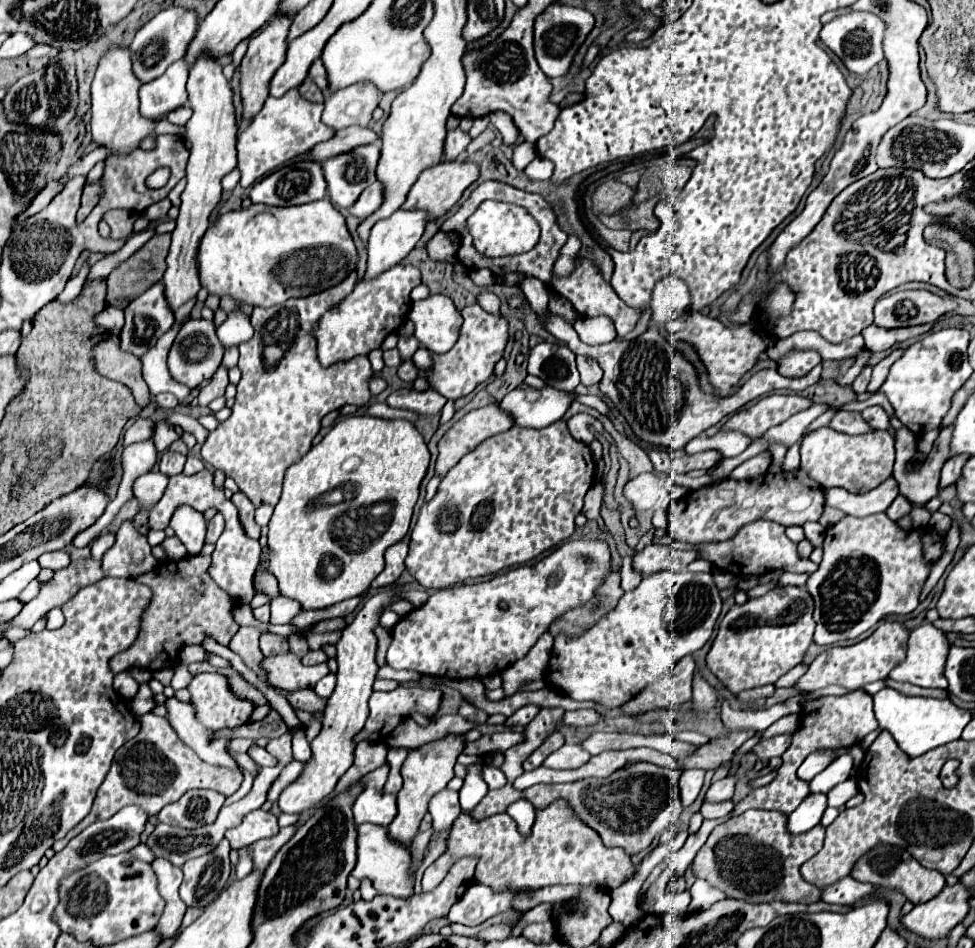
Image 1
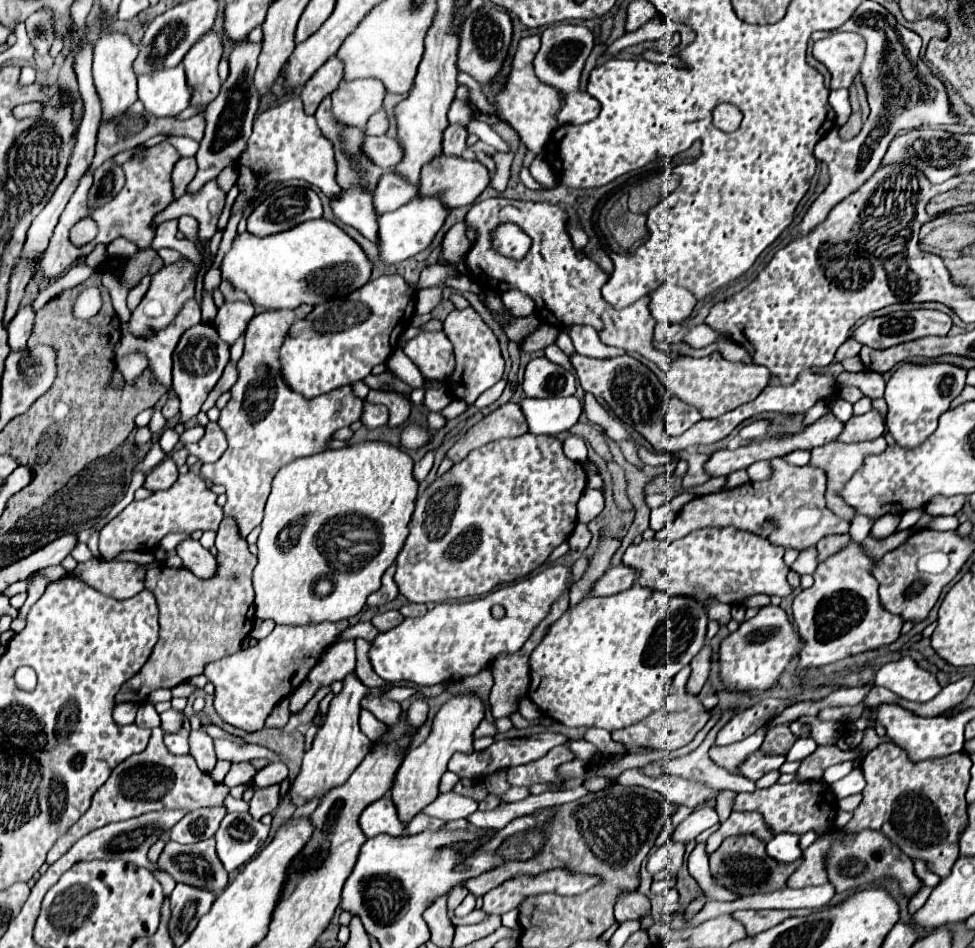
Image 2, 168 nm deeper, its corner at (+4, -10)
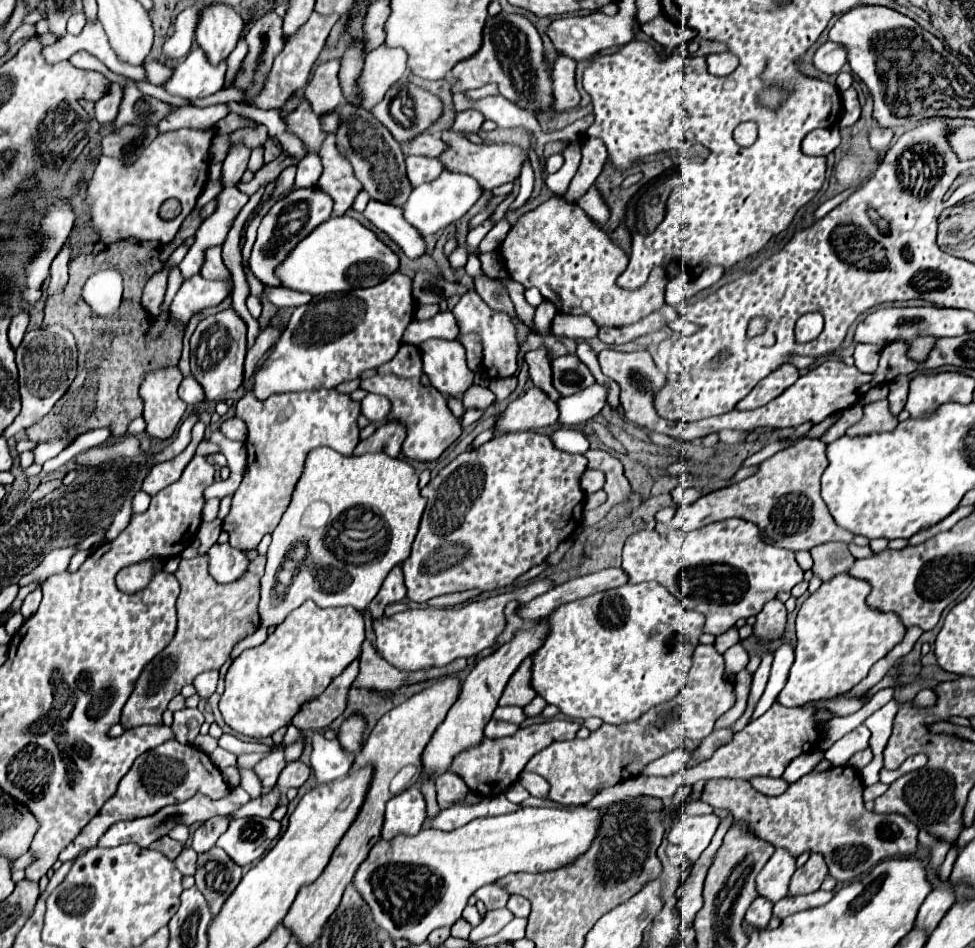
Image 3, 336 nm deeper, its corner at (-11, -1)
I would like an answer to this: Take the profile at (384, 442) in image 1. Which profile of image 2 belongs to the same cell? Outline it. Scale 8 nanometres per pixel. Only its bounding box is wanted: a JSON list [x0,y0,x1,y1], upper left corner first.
[253,441,417,625]

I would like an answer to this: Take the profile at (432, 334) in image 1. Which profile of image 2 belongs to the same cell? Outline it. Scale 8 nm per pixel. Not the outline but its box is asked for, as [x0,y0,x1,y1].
[403,331,455,383]

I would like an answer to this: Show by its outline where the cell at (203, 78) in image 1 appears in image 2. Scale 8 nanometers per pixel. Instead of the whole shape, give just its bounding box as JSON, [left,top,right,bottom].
[183,31,223,105]

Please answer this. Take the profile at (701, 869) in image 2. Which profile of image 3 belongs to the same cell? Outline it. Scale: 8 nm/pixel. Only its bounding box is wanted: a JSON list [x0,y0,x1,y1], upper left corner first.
[746,896,774,928]

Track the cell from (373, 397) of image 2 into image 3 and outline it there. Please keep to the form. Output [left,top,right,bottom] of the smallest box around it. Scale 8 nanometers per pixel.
[354,422,406,456]

